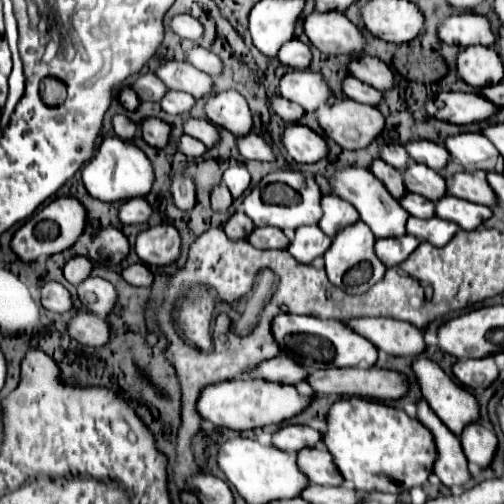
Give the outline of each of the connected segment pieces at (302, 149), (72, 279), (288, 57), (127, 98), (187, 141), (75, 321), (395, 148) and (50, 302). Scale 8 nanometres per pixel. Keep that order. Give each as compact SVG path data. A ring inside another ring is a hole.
M288 124L282 134L280 142L286 148L288 156L294 162L318 162L326 158L326 142L322 136L318 136L314 130L302 124Z
M74 256L70 258L66 264L64 264L64 278L70 282L70 284L80 284L86 276L90 276L90 270L92 270L92 262L84 256Z
M294 38L294 40L286 42L286 44L278 50L276 58L278 58L282 64L290 66L290 68L306 68L306 66L310 64L312 54L310 54L310 48L308 48L306 44L302 44L300 40Z
M124 88L122 92L120 92L120 96L118 96L118 100L120 100L120 104L126 108L126 110L136 110L136 106L140 104L140 100L138 100L138 96L132 92L132 88Z
M182 134L182 136L178 138L178 150L180 150L182 154L186 154L186 156L196 158L196 156L202 156L202 154L206 152L206 146L204 146L200 140Z
M76 312L70 318L66 332L68 336L86 346L102 346L108 342L110 336L108 322L100 316L94 316L94 312Z
M382 144L380 146L380 160L384 160L386 164L390 164L394 168L402 168L410 162L404 146L400 146L400 144Z
M44 282L42 290L40 290L40 300L46 310L60 312L60 314L70 310L70 306L72 306L70 294L60 282Z

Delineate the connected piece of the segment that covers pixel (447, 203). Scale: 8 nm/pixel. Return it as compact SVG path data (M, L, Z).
M444 196L444 198L436 200L434 210L436 210L436 216L456 222L464 230L482 228L482 222L488 220L492 214L492 210L488 206L472 204L468 200L460 200L454 196Z

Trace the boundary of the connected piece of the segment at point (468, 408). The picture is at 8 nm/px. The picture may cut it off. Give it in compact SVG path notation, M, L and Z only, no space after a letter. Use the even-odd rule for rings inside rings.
M420 356L420 358L416 358L416 360L412 362L410 368L412 368L412 372L414 372L416 380L418 380L418 386L420 386L420 390L422 390L422 396L426 398L428 406L438 414L438 418L440 418L454 434L460 436L464 424L478 420L478 404L476 404L476 398L474 398L468 390L464 390L460 384L456 384L436 362L432 362L432 360Z

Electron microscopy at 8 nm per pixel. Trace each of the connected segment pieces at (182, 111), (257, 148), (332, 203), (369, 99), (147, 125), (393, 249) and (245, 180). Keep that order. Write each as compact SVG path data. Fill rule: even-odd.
M168 90L160 102L162 110L168 114L174 114L174 116L186 116L188 110L192 108L192 104L194 104L194 96L186 94L186 92L176 92L176 90Z
M256 134L236 136L236 150L246 160L264 160L264 162L274 160L272 148L260 136L256 136Z
M334 194L322 196L322 218L318 226L322 228L324 234L334 236L334 232L340 232L342 228L346 228L346 224L354 224L356 220L358 220L358 212L346 200Z
M344 76L342 78L342 92L352 100L362 102L362 104L370 104L370 106L374 106L380 100L380 96L378 96L380 90L356 80L354 76Z
M146 118L138 124L138 132L146 144L150 144L154 148L162 148L168 144L170 126L158 118Z
M404 234L400 238L384 238L384 240L376 240L376 256L390 268L400 264L402 260L406 260L410 256L410 252L414 252L414 248L420 244L420 240L416 236Z
M236 164L236 166L230 166L226 172L224 172L224 184L230 188L232 196L238 198L250 184L250 174L248 170L242 166L242 164Z

